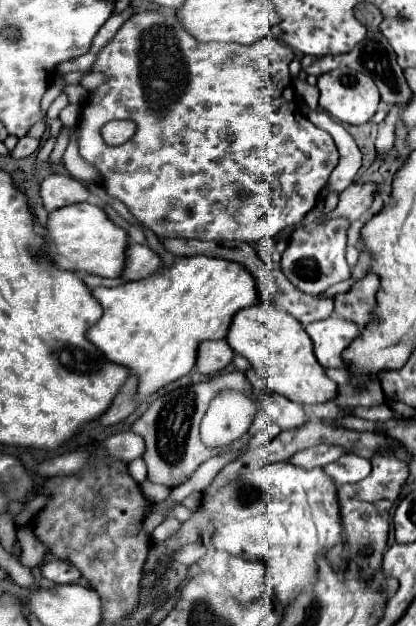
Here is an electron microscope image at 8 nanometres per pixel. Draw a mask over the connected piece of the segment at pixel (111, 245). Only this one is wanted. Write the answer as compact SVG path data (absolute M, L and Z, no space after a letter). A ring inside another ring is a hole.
M76 203L50 213L44 237L48 257L62 269L100 277L120 277L126 267L128 233L118 227L98 205Z

